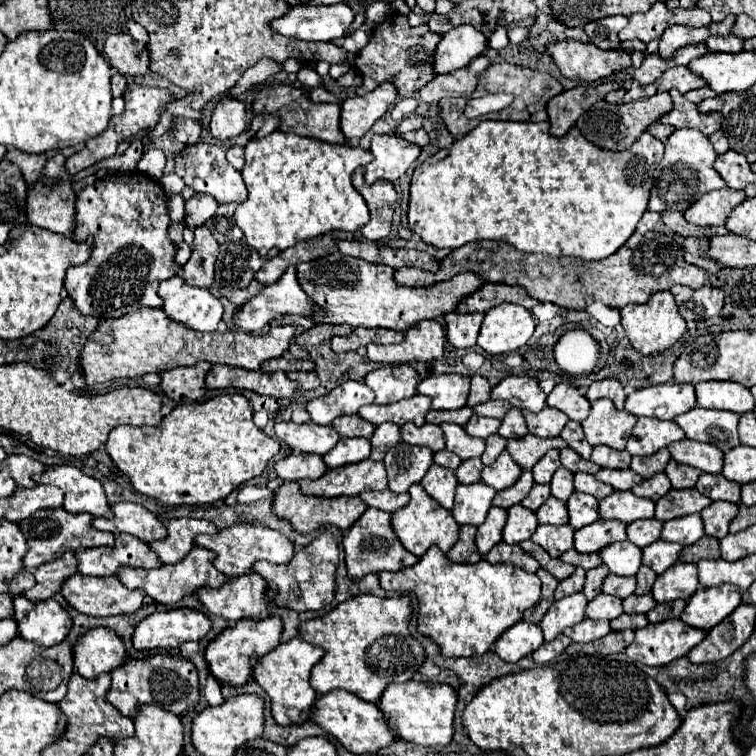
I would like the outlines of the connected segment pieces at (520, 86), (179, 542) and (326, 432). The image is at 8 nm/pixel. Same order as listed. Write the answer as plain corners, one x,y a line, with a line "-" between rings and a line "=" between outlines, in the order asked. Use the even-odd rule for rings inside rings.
493,63
489,65
489,69
481,75
479,87
475,89
473,97
483,97
489,93
511,93
515,95
515,101
501,109
499,113
491,113
489,119
501,119
501,121
547,121
547,103
559,95
563,91
561,83
549,75
549,73
537,73
519,65
511,65
511,63
=
169,519
165,521
165,529
169,531
165,539
149,543
149,547
153,547
153,551
161,559
161,563
181,561
195,545
195,535
217,533
217,527
205,519
=
277,423
275,425
275,435
279,441
287,443
291,449
297,451
305,451
305,453
317,453
317,455
325,455
327,451
331,451
337,441
339,435
331,425
315,425
315,423

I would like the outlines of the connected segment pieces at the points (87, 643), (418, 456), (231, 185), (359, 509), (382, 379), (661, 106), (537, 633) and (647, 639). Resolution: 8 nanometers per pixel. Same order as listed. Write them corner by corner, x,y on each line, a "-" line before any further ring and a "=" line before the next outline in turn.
95,627
95,629
85,631
83,635
77,637
77,641
73,645
75,671
85,679
95,679
99,673
107,673
107,671
119,667
123,661
125,661
125,647
123,647
121,639
115,635
115,631
105,629
105,627
=
399,441
387,451
383,461
389,475
389,489
405,493
413,483
419,483
425,477
433,463
433,453
425,447
=
201,141
195,145
187,145
175,157
175,173
197,193
213,195
217,203
243,203
247,199
247,189
241,173
231,167
231,163
225,159
225,151
219,145
209,145
=
283,483
277,491
275,491
275,499
273,499
273,511
277,517
287,519
297,531
301,533
309,533
313,529
319,529
325,523
337,525
339,529
349,529
367,509
367,505
361,501
361,497
313,497
313,495
305,495
299,489
299,483
=
385,365
365,377
365,385
375,391
375,403
387,405
417,393
419,375
411,365
=
657,93
649,99
639,99
625,105
599,101
585,115
581,115
581,119
577,119
577,127
583,133
583,137
595,143
597,147
609,149
609,151
621,151
621,149
631,147
639,139
639,135
645,133
653,125
653,121
659,121
661,115
669,113
671,107
673,107
673,101
669,93
=
519,621
497,639
495,653
505,661
517,663
519,659
531,655
537,647
541,647
541,643
543,643
541,627
527,621
=
667,619
637,629
635,641
625,649
625,653
635,663
663,667
673,659
687,655
689,649
693,649
703,639
705,631
697,631
681,619

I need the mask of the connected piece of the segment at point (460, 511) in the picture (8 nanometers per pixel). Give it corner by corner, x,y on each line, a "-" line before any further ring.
485,483
457,485
455,507
451,513
459,525
479,527
487,517
493,497
495,497
495,489
487,487

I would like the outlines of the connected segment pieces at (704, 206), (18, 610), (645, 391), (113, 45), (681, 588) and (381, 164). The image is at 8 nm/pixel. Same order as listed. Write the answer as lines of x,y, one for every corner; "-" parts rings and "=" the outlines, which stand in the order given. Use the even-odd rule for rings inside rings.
729,187
719,191
709,191
695,205
691,205
683,215
689,223
701,227
725,225
725,219
727,215
731,215
733,207
741,205
745,199
747,197
743,191
735,191
=
17,595
13,599
13,611
25,641
51,647
61,643
71,629
69,613
55,599
33,603
23,595
=
665,383
633,391
625,401
625,411
635,417
675,419
695,407
695,387
=
125,33
109,35
103,51
111,67
115,67
121,75
141,77
147,73
147,65
149,65
147,47
139,41
133,41
129,35
=
675,563
657,577
651,593
657,603
669,603
675,599
689,599
697,589
697,567
689,563
=
391,133
391,135
375,135
371,141
371,153
375,159
365,167
365,181
367,183
373,183
377,179
395,181
419,157
421,147

